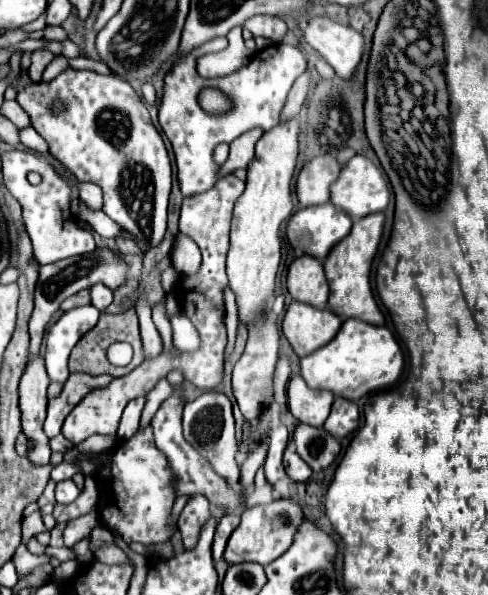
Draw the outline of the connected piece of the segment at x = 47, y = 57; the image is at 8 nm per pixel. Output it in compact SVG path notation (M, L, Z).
M35 50L35 52L31 52L31 68L29 68L31 80L39 82L45 66L47 66L51 60L53 60L53 54L47 52L47 50Z

